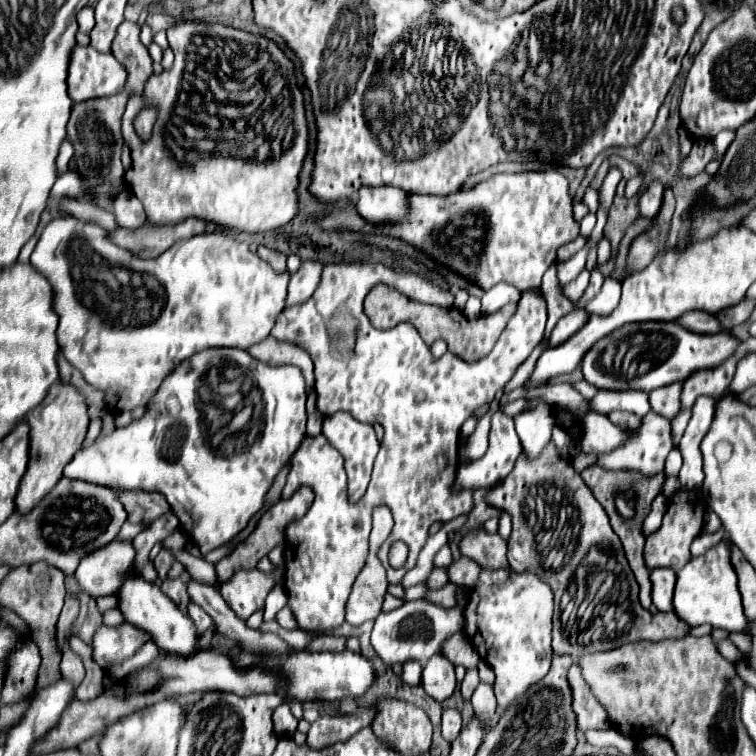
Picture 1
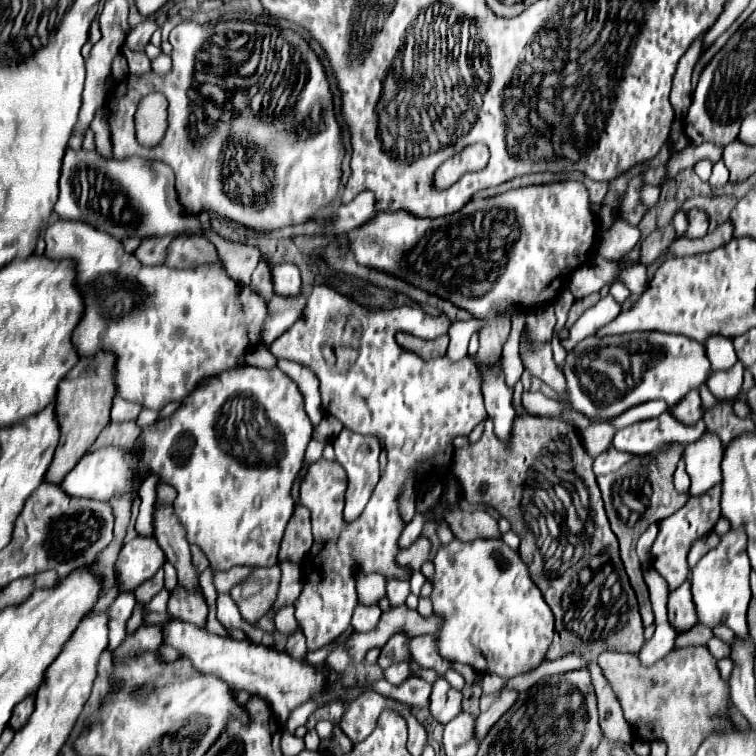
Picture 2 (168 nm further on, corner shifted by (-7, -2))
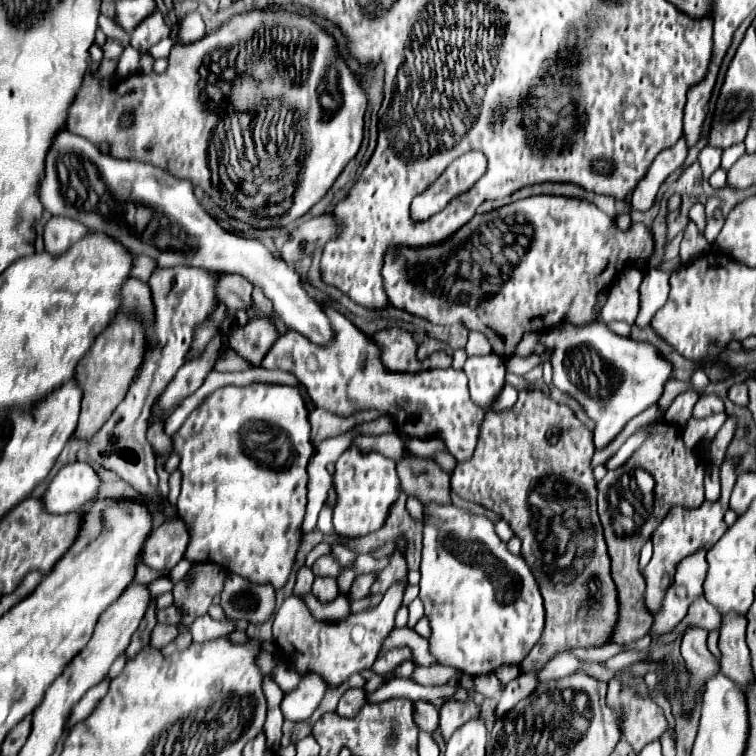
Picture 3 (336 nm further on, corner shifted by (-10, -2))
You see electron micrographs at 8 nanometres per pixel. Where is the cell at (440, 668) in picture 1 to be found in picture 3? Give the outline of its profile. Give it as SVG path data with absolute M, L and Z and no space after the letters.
M450 699L440 709L440 731L442 731L442 737L448 741L448 737L460 725L464 725L466 721L470 721L470 717L476 717L476 715L478 715L478 707L466 707L464 703Z

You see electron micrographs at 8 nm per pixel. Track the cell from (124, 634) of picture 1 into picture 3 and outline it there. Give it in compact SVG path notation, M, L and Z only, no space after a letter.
M156 625L154 631L152 631L152 639L150 639L150 645L160 649L164 647L166 643L174 641L178 637L178 625Z

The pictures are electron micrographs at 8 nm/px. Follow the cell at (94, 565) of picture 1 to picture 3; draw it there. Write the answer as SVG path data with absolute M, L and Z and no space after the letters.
M182 517L170 519L166 523L162 523L158 529L154 529L150 533L150 537L146 539L144 551L142 551L142 561L152 567L152 569L172 569L186 553L186 545L190 543L190 529L188 525L182 521Z

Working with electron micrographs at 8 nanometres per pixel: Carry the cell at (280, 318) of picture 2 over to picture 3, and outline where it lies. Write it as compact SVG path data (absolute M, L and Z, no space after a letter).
M270 317L250 319L244 327L230 335L230 349L234 349L250 365L260 365L272 343L278 339L278 331Z

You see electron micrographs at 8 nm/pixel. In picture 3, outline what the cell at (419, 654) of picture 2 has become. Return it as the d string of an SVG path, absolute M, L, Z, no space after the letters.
M398 647L398 649L390 649L388 653L380 655L374 665L372 665L372 671L376 675L384 675L384 673L390 673L394 671L404 659L412 659L412 651L408 647Z

